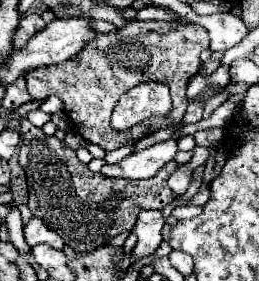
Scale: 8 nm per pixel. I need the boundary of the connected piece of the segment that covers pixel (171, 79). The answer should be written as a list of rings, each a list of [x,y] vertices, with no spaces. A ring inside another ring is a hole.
[[[127,21],[113,33],[97,33],[97,37],[87,43],[75,57],[51,67],[41,67],[39,71],[29,71],[25,75],[25,81],[33,99],[41,101],[49,95],[59,97],[65,105],[63,111],[71,119],[73,129],[85,141],[111,151],[145,133],[117,133],[109,125],[109,117],[113,105],[119,101],[119,95],[143,81],[159,81],[171,87],[173,111],[169,115],[169,127],[181,123],[189,105],[189,99],[185,95],[187,83],[199,71],[199,53],[207,47],[207,29],[201,25],[177,25],[173,21]]]

